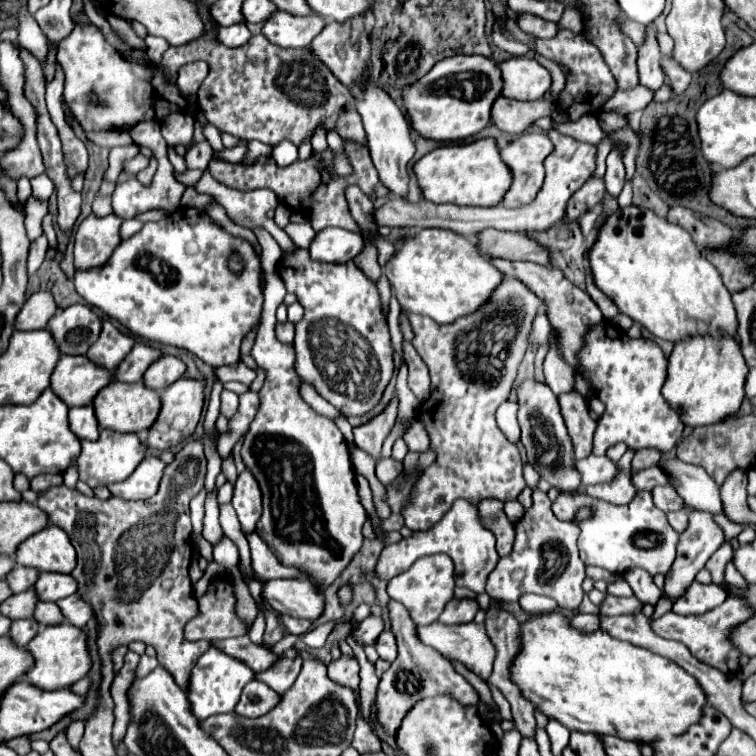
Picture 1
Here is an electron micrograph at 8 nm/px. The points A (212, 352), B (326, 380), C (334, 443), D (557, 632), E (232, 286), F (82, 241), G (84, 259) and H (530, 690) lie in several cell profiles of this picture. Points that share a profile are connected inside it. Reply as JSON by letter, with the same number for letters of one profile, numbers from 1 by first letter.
{"A":1,"B":2,"C":3,"D":4,"E":1,"F":5,"G":5,"H":4}

